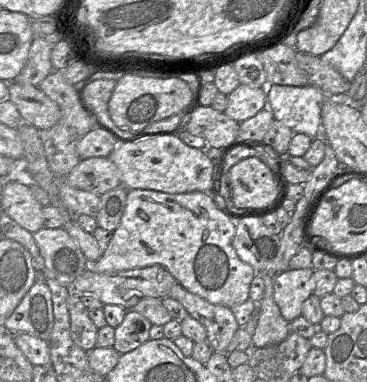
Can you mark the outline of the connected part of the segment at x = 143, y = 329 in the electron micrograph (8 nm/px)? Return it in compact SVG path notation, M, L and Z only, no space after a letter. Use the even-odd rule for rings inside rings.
M127 310L122 323L115 328L113 348L120 354L128 353L148 341L152 327L150 321L140 313Z

